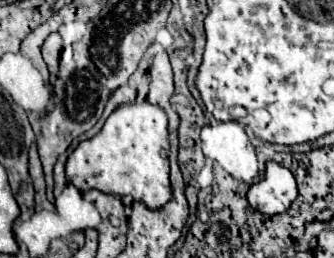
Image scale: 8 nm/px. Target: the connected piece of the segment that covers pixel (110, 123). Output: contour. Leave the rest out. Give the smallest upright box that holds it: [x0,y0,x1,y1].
[66,101,172,209]

